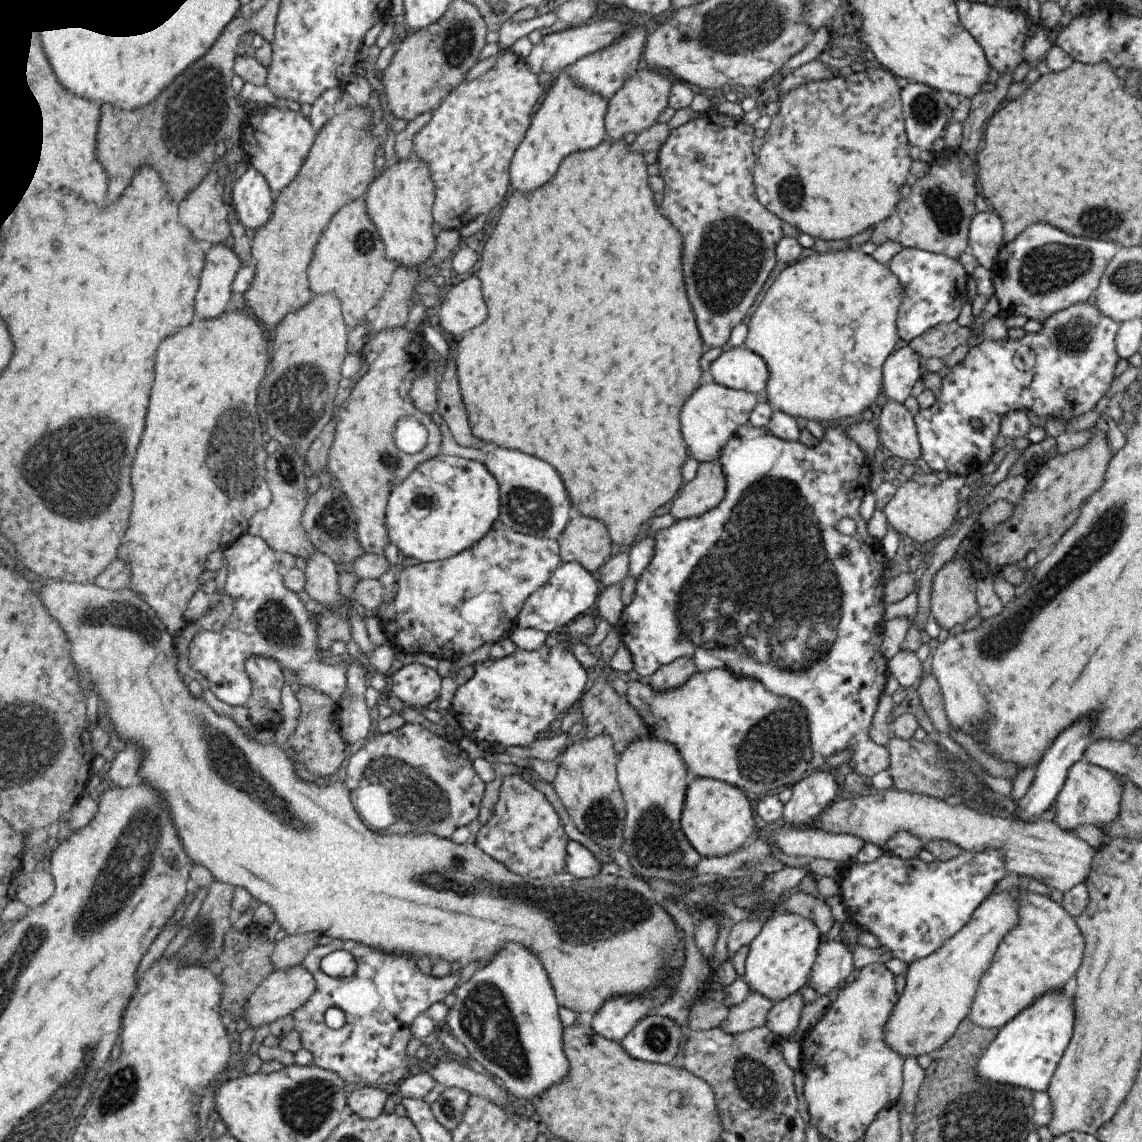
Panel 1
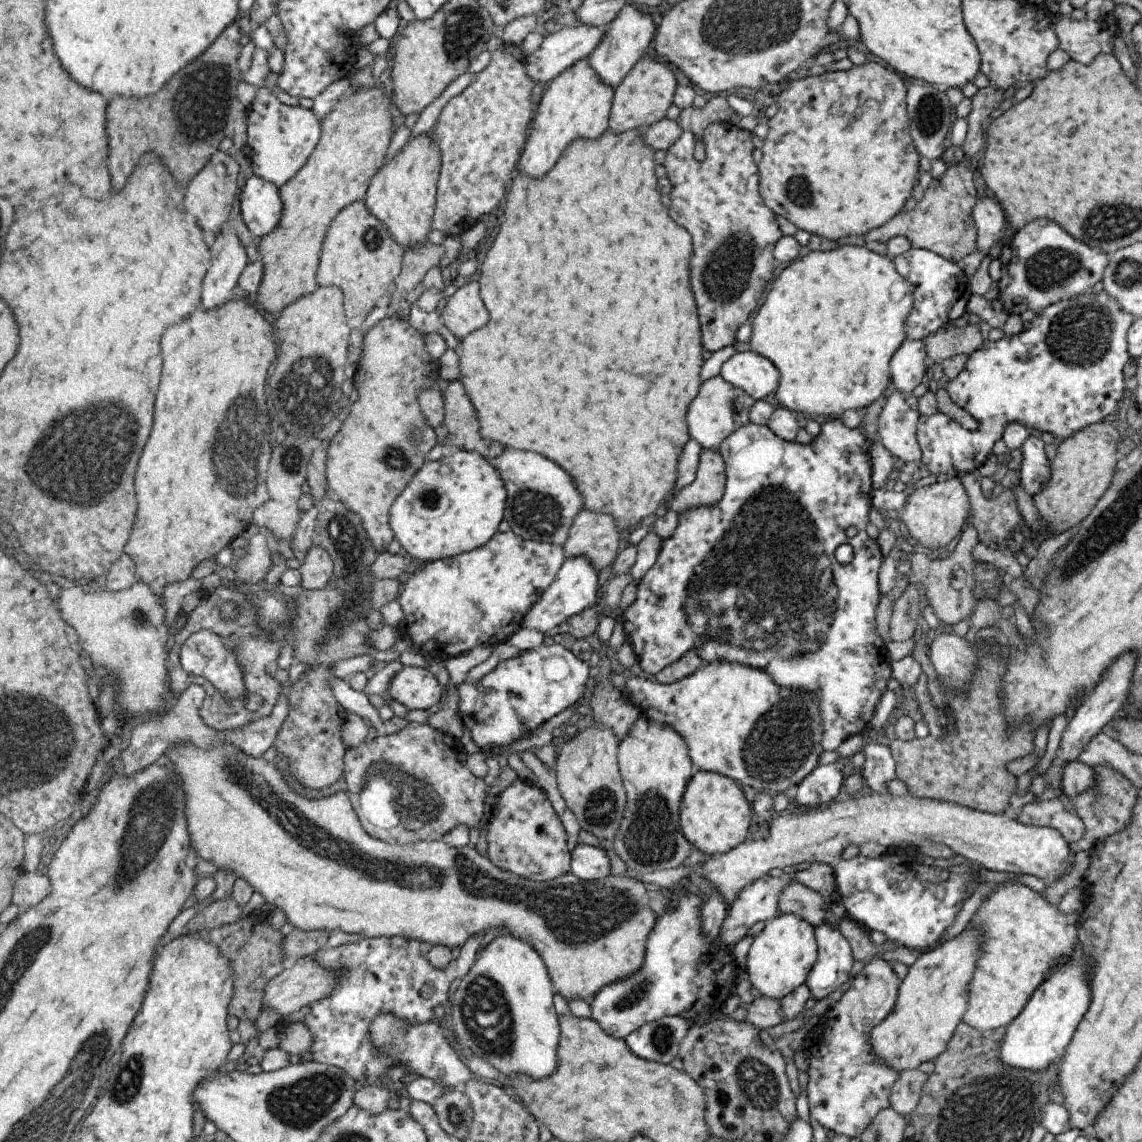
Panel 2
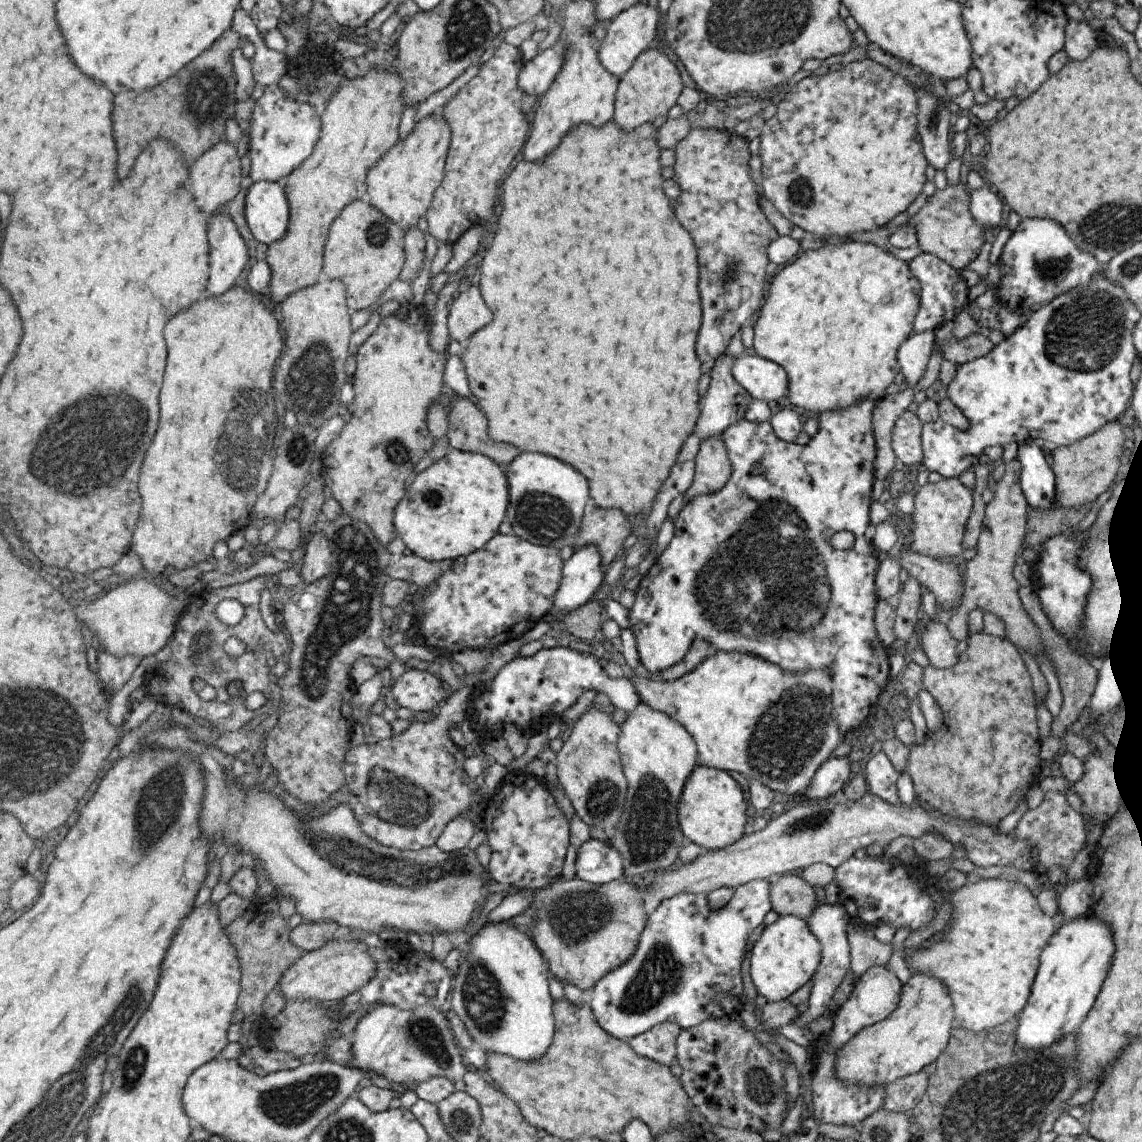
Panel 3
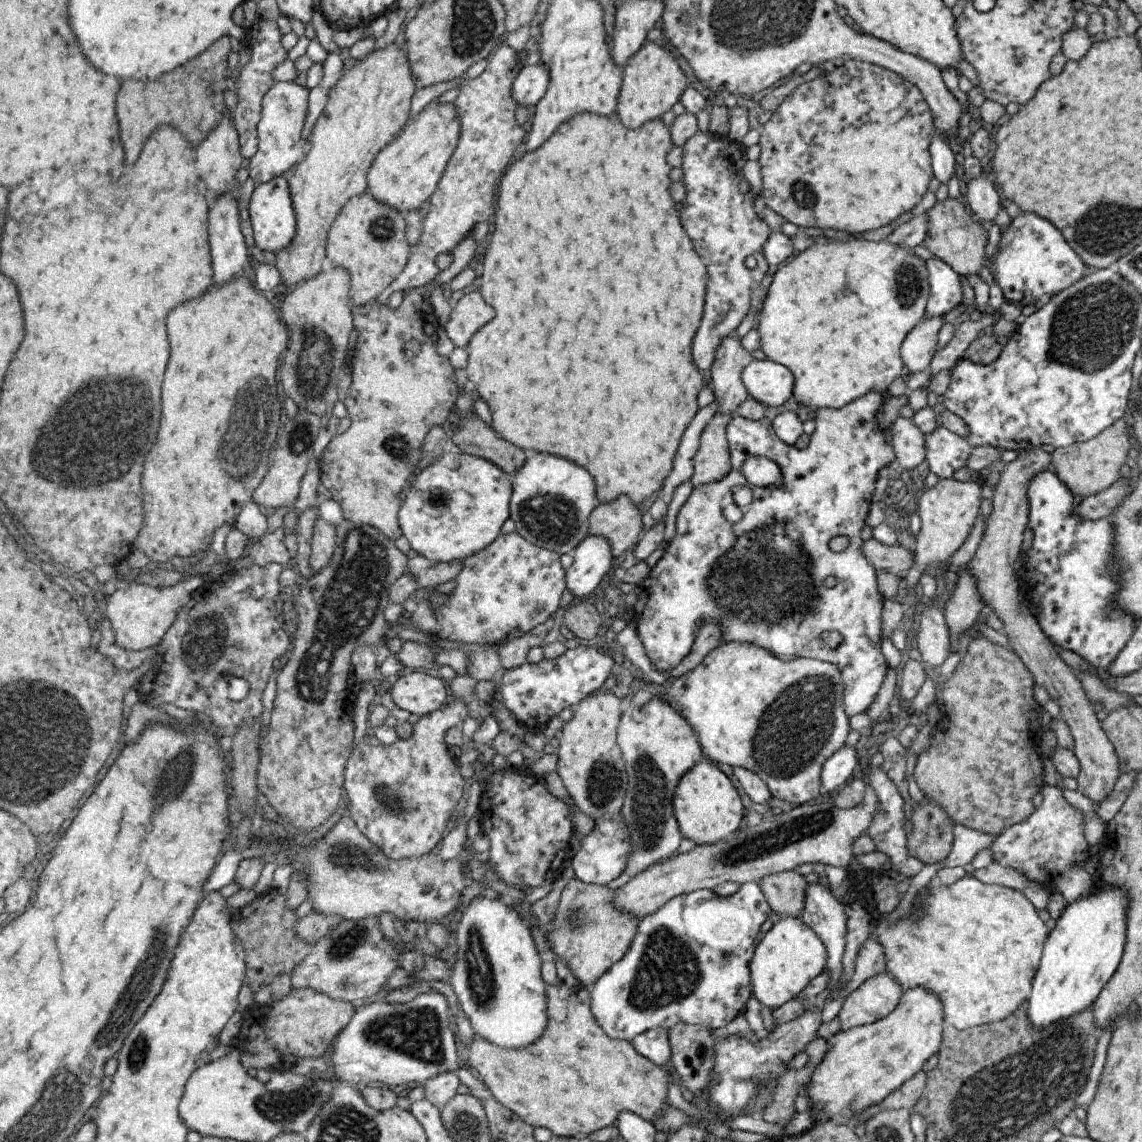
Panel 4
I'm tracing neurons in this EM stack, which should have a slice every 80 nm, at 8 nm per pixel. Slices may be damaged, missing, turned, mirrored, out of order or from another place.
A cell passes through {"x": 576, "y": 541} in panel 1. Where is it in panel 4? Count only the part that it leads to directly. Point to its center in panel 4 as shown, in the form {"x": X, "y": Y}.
{"x": 620, "y": 523}

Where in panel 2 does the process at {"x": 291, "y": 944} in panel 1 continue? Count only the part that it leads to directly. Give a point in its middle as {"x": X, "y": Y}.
{"x": 299, "y": 945}

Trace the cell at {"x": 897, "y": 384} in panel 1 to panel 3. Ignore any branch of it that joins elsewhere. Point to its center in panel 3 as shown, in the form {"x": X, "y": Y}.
{"x": 914, "y": 354}

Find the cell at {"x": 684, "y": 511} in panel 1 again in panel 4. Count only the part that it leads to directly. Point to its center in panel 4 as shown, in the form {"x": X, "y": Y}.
{"x": 711, "y": 462}

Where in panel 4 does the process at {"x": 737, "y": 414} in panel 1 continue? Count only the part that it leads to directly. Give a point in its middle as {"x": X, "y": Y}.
{"x": 731, "y": 358}

